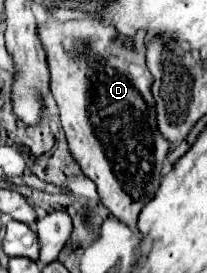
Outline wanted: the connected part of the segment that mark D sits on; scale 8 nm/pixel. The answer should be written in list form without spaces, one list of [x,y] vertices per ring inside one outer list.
[[[49,16],[47,22],[39,28],[39,38],[47,52],[51,92],[61,110],[61,126],[67,134],[73,158],[79,162],[81,170],[97,184],[103,206],[109,208],[121,222],[125,222],[135,232],[135,236],[141,236],[137,228],[137,216],[143,208],[143,202],[149,202],[155,196],[151,186],[159,186],[161,170],[171,148],[169,140],[163,140],[163,136],[159,136],[159,128],[155,124],[155,100],[151,96],[151,72],[145,66],[143,32],[137,34],[137,46],[133,48],[113,28],[103,26],[97,18],[57,22]]]

